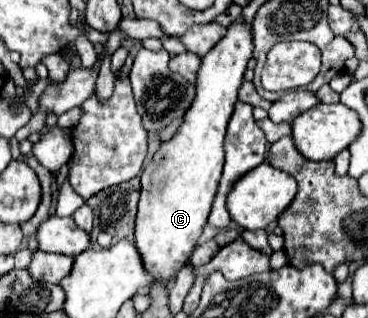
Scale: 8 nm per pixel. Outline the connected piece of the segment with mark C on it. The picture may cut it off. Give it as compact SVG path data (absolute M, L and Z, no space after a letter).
M237 19L229 29L227 35L203 57L201 69L197 73L197 95L191 103L191 107L185 113L185 119L177 133L159 145L155 151L153 159L143 167L141 173L141 199L139 199L139 211L135 219L135 247L141 255L143 267L147 273L153 277L155 283L163 283L165 287L175 281L179 271L191 263L191 255L199 243L199 237L203 233L203 227L207 225L217 187L221 181L223 173L223 161L225 161L225 133L227 133L227 123L231 119L233 107L237 103L237 91L243 83L243 73L247 67L247 61L251 59L253 53L253 41L251 41L251 29L249 23L243 23Z

